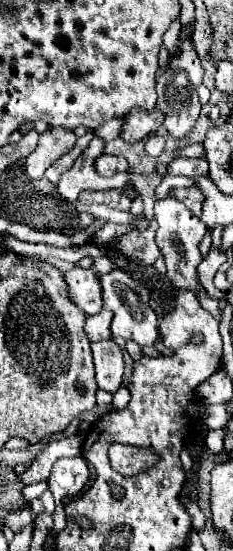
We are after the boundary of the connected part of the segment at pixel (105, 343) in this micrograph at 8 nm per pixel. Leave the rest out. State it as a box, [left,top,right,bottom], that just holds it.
[91,338,125,392]

